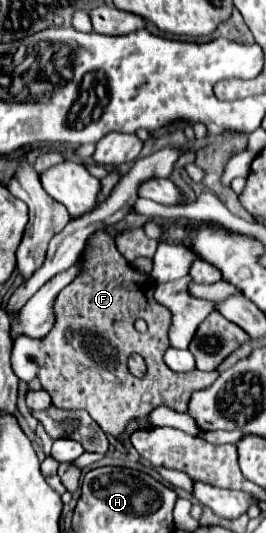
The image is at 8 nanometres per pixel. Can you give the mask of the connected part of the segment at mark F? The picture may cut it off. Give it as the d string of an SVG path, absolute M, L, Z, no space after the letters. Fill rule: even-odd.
M105 231L91 235L83 259L85 267L81 275L57 295L57 323L49 335L43 337L43 349L49 353L49 361L39 371L39 379L55 407L73 411L85 409L107 435L125 443L129 441L129 437L125 437L127 425L133 421L147 421L151 411L161 405L187 413L189 395L211 387L217 381L219 371L175 373L165 365L163 355L165 349L171 347L169 327L173 315L153 299L155 281L151 275L133 271L117 251L111 235ZM139 317L147 321L147 333L135 329ZM69 327L73 331L73 341L65 343L65 329ZM133 351L139 353L147 365L147 373L141 379L127 369L127 357Z

